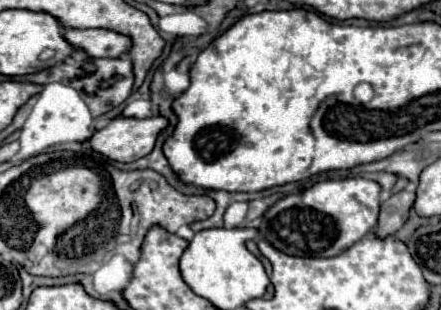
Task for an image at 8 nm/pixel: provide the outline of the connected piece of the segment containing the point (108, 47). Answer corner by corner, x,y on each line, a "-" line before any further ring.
65,29
65,41
89,57
121,57
129,51
131,39
109,29

